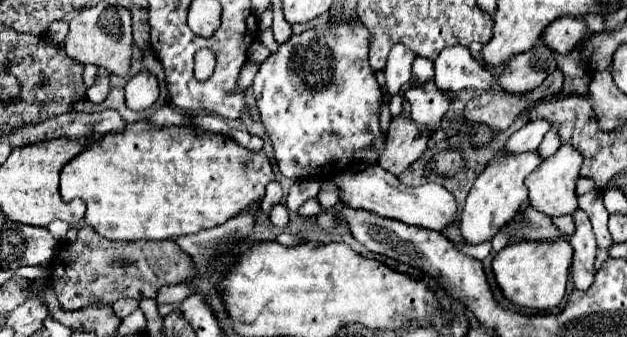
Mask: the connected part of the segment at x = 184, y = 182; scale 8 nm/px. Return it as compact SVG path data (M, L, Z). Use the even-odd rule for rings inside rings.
M134 121L134 123L126 123L126 129L120 133L106 133L100 139L88 143L84 147L82 153L78 153L72 161L68 161L64 165L64 169L60 171L60 195L62 201L72 201L74 197L80 197L86 203L86 215L84 221L102 237L106 239L114 239L114 241L140 241L140 239L150 239L150 241L160 241L160 239L174 239L180 235L188 235L188 233L198 233L200 229L208 229L208 227L216 227L224 221L228 221L230 217L238 215L242 209L248 209L254 201L260 201L264 197L264 187L274 181L274 169L268 161L268 157L260 151L260 153L250 153L244 147L240 147L236 141L218 135L218 133L210 133L198 127L152 127L152 123L148 121Z

